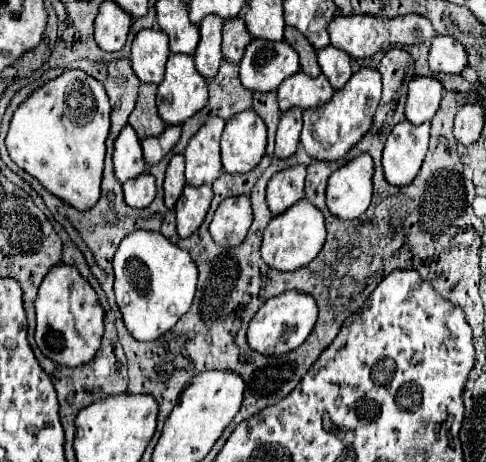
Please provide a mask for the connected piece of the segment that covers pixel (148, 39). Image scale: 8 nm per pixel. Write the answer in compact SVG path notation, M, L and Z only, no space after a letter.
M140 30L132 42L132 70L140 82L160 84L164 78L164 64L170 56L168 36L158 30Z

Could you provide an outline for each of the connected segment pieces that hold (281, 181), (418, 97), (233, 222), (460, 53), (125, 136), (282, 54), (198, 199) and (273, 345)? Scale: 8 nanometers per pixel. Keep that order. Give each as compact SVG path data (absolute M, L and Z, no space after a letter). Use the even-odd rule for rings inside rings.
M292 166L284 172L276 172L266 186L266 202L274 216L288 210L300 198L304 198L306 166Z
M414 78L408 86L406 120L412 124L428 122L440 108L444 88L436 78Z
M232 196L220 202L210 222L210 234L218 246L238 246L252 224L252 206L248 196Z
M436 36L430 46L428 62L432 72L460 74L468 58L466 58L464 46L458 40L454 40L452 36Z
M130 124L124 126L124 130L114 142L114 170L116 170L116 178L120 184L136 178L138 174L146 170L140 140Z
M256 38L240 62L240 80L250 92L274 92L298 70L298 54L286 40L270 42Z
M204 184L204 186L184 186L182 196L176 202L176 224L178 224L178 236L186 238L190 234L194 234L198 230L198 226L202 224L210 202L212 202L212 186Z
M294 290L294 292L284 292L276 298L270 298L268 302L264 302L260 306L260 310L256 312L256 316L250 322L248 344L252 350L256 350L264 356L288 354L290 350L296 350L298 346L302 346L304 340L308 338L308 334L314 330L316 314L318 314L316 302L310 294Z

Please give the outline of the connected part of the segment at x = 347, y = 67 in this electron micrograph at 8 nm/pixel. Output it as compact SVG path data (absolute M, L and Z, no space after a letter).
M326 46L324 50L318 50L318 64L336 90L342 88L352 76L350 56L334 46Z

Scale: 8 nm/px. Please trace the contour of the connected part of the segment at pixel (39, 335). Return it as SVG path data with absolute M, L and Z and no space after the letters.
M54 266L40 284L36 298L36 344L44 356L62 366L80 366L100 348L104 334L104 310L98 294L74 266Z

